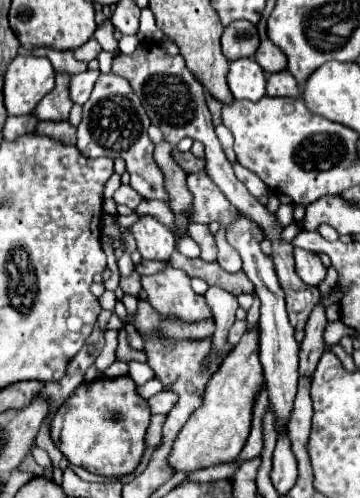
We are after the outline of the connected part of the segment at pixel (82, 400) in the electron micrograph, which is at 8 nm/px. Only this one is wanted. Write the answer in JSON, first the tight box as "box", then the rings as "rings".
{"box":[50,375,150,477],"rings":[[[124,375],[116,379],[96,379],[80,385],[74,395],[58,409],[50,423],[52,439],[72,465],[104,477],[124,477],[140,465],[146,443],[144,435],[150,425],[148,401],[136,395],[136,383]]]}

